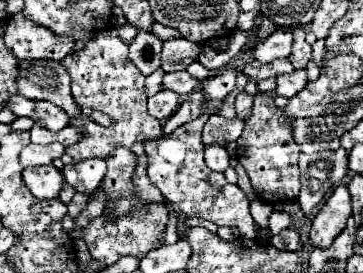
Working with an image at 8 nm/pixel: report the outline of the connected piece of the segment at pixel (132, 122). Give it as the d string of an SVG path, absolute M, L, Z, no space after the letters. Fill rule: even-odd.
M115 28L107 30L99 36L95 36L81 52L75 52L75 54L69 54L67 58L63 58L63 66L67 68L67 72L71 76L73 98L75 98L75 104L79 106L79 118L73 118L71 126L79 126L79 130L87 130L87 134L83 134L83 138L79 138L79 142L75 142L75 146L67 146L65 152L73 158L73 162L83 162L87 158L101 156L105 152L103 146L129 148L137 156L137 168L133 174L135 194L143 192L143 196L149 198L149 202L161 204L169 210L169 224L165 228L165 234L167 234L167 244L175 244L177 240L181 240L181 232L177 226L179 224L177 212L171 208L171 204L167 204L161 198L159 190L155 186L151 186L151 182L147 180L147 174L145 174L147 158L145 158L143 142L147 138L163 136L163 122L149 116L149 112L147 112L145 76L139 74L139 70L135 70L133 62L129 60L127 44L117 36ZM93 112L105 112L111 118L111 126L105 128L105 126L93 122L93 118L91 118Z

